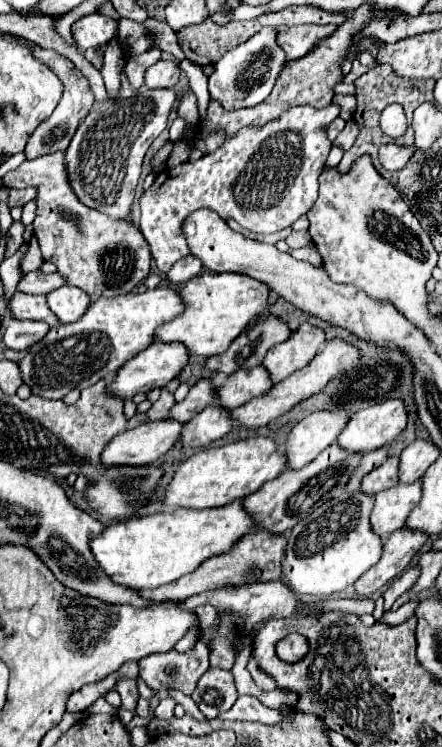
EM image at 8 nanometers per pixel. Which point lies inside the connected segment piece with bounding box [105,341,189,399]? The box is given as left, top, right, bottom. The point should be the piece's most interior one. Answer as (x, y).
(156, 366)

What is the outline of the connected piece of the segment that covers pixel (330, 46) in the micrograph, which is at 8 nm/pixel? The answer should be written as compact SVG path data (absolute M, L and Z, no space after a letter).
M363 5L355 13L351 13L351 19L347 19L339 27L339 31L335 31L331 37L323 39L309 55L305 55L299 61L287 63L285 69L283 69L283 73L279 75L279 81L275 83L271 95L263 103L259 103L257 107L239 109L239 111L225 111L219 103L209 103L205 127L209 131L225 129L227 131L227 137L231 137L241 127L259 127L259 125L265 125L269 119L279 117L283 111L287 111L289 107L295 107L295 105L311 105L315 109L327 107L331 103L331 99L333 99L333 87L335 87L335 83L341 81L339 65L343 63L343 59L349 53L349 47L353 45L353 35L357 31L361 31L365 27L365 23L371 21L371 19L375 19L375 17L373 17L373 9L369 5Z

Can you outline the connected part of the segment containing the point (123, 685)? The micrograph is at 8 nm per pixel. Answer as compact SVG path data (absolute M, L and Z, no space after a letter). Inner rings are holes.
M121 677L119 683L115 683L115 691L121 695L123 699L123 709L129 709L129 711L135 711L135 703L139 699L139 693L137 693L137 683L133 679L127 679L127 677Z

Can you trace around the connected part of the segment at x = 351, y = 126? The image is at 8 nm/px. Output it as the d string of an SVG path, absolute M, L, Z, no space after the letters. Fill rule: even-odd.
M347 121L347 125L345 125L345 129L337 135L337 139L333 141L333 145L337 145L337 147L341 147L343 151L347 151L353 143L355 143L355 139L357 139L357 133L359 133L359 129L357 129L357 125L355 125L355 121Z

